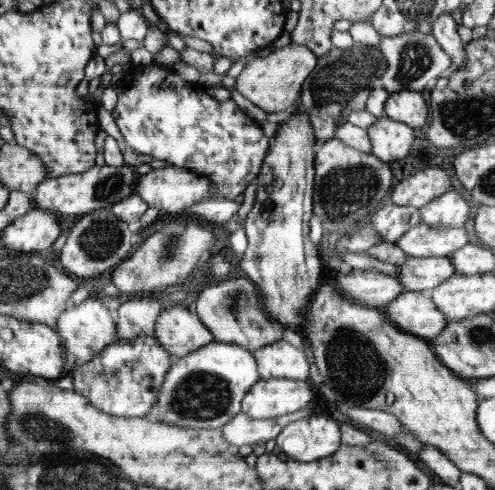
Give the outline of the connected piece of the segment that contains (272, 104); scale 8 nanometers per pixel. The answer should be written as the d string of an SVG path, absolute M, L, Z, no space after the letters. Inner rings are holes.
M284 41L266 58L257 57L246 65L236 78L235 88L269 115L282 112L296 105L303 82L318 67L317 60L317 56L304 46Z

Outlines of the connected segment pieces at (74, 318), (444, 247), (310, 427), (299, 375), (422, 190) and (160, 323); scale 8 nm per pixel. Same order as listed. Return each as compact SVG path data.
M87 298L77 306L75 305L70 310L60 317L56 323L56 331L59 332L60 338L63 339L64 352L74 356L74 360L78 364L84 361L90 361L96 357L102 348L112 345L116 338L116 324L114 318L110 314L110 310L102 301L102 298Z
M420 224L410 228L395 242L408 257L430 258L450 256L468 243L468 233L464 227L428 226Z
M324 416L297 420L284 426L275 438L276 446L289 459L313 462L330 457L340 448L340 424Z
M283 339L252 351L259 364L260 378L292 378L306 380L310 376L310 364L304 351Z
M430 168L395 186L392 190L392 204L419 209L452 188L452 180L444 170Z
M166 302L156 319L153 334L158 344L168 350L168 354L172 354L174 359L210 345L215 340L204 322L200 322L198 314L192 313L185 302Z

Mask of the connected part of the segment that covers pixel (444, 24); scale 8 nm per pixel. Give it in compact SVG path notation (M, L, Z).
M440 14L430 33L436 37L436 41L452 60L452 67L447 70L447 74L459 70L465 62L465 44L461 42L458 35L458 27L451 14Z

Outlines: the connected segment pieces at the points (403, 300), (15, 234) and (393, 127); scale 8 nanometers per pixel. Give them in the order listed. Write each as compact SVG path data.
M402 291L381 308L384 316L402 332L433 341L448 324L429 292Z
M31 210L16 218L2 233L5 250L12 252L40 252L50 248L60 236L56 214L48 210Z
M383 117L367 129L372 154L384 162L402 160L414 140L414 129L402 122Z

